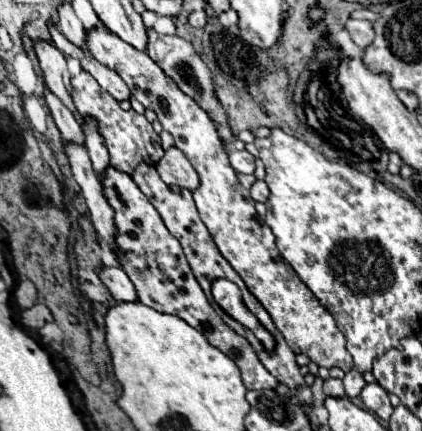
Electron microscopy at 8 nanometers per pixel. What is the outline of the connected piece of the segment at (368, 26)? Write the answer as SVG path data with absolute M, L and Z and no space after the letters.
M347 20L345 28L347 28L347 32L351 34L353 42L355 42L361 50L365 50L365 48L371 44L373 36L375 36L373 24L371 24L369 20Z

